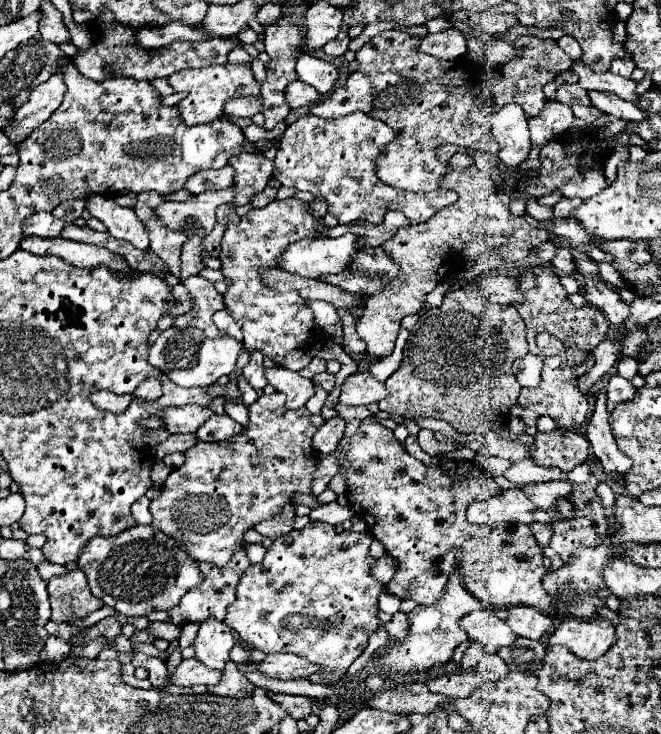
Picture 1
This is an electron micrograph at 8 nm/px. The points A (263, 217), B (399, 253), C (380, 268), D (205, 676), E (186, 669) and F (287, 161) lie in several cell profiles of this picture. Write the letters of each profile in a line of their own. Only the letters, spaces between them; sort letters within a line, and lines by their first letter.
A
B
C
D E
F

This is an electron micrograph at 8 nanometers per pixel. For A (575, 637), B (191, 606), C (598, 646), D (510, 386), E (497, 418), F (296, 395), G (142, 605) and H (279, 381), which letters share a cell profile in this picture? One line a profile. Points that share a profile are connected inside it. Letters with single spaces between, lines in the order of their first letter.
A C
B
D E
F H
G

